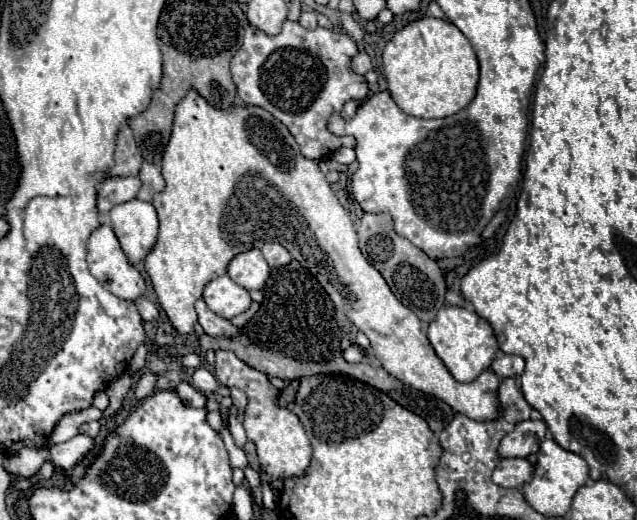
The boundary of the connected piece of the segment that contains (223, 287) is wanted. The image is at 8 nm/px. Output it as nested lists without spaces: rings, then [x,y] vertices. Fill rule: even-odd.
[[[221,275],[209,281],[209,285],[205,287],[203,299],[213,313],[225,319],[237,317],[251,307],[249,291],[237,285],[229,275]]]

